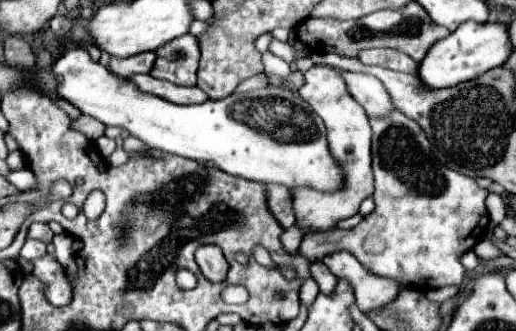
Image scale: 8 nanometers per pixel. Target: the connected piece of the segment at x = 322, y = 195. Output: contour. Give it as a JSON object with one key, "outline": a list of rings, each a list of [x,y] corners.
{"outline":[[[312,66],[304,74],[304,78],[306,82],[298,92],[312,106],[312,110],[324,120],[330,154],[336,158],[336,162],[344,172],[344,184],[340,190],[334,190],[334,192],[320,192],[308,186],[290,188],[296,226],[304,234],[310,234],[310,232],[328,232],[336,228],[340,220],[354,216],[360,208],[360,202],[374,192],[374,186],[372,186],[374,178],[370,168],[370,160],[372,160],[370,158],[370,138],[372,138],[370,122],[368,122],[368,116],[364,114],[364,108],[348,92],[342,74],[328,66]]]}

